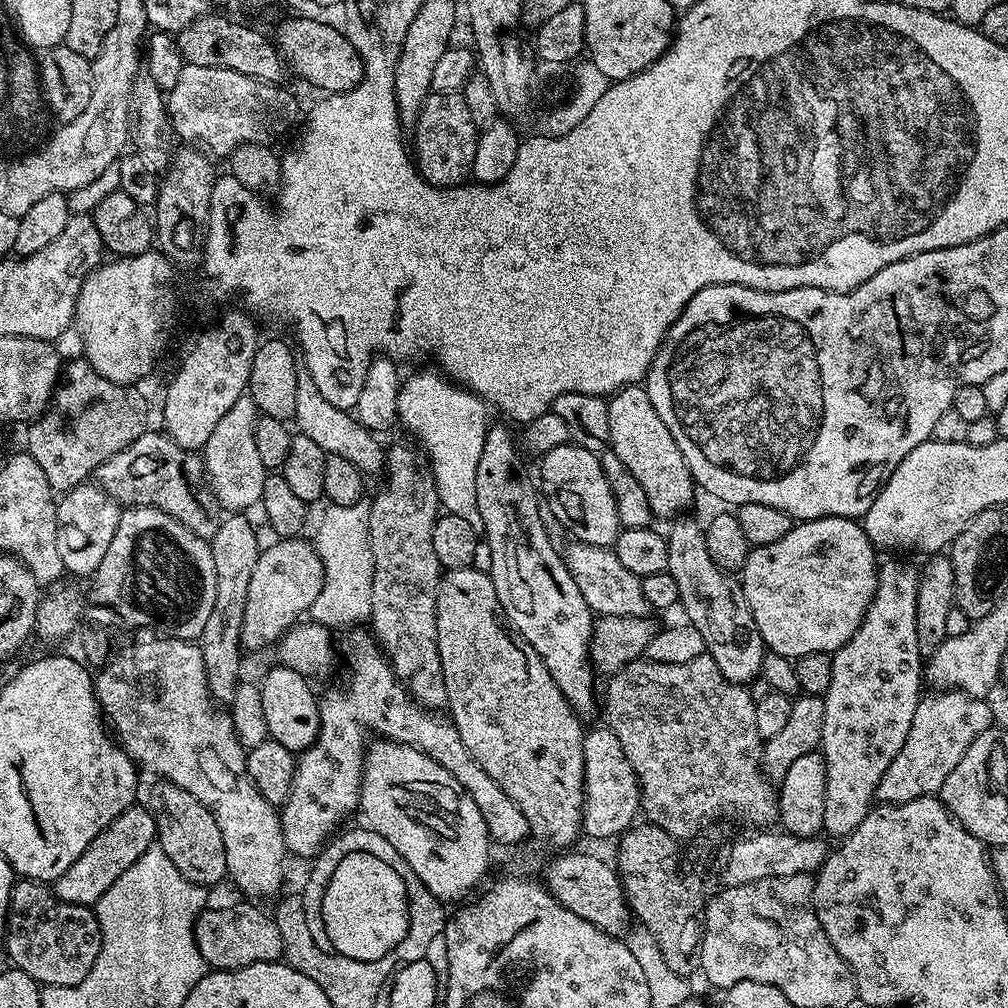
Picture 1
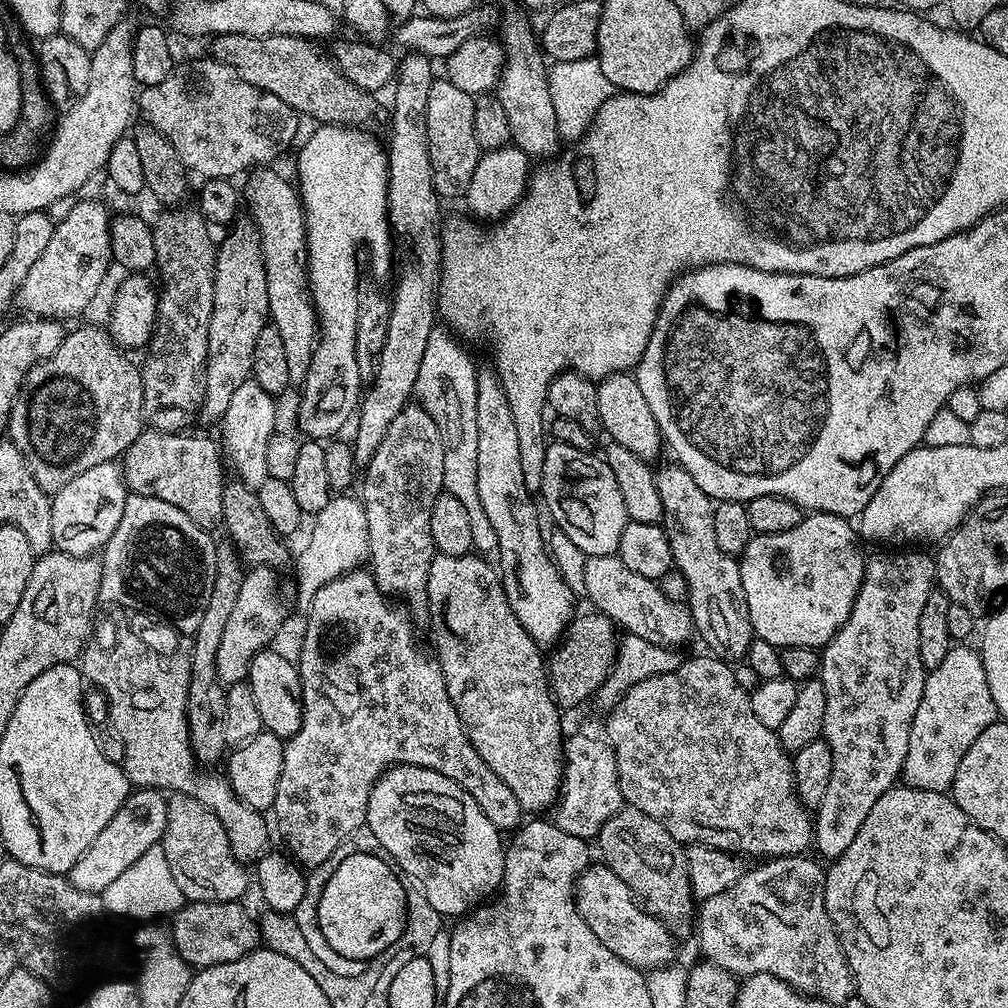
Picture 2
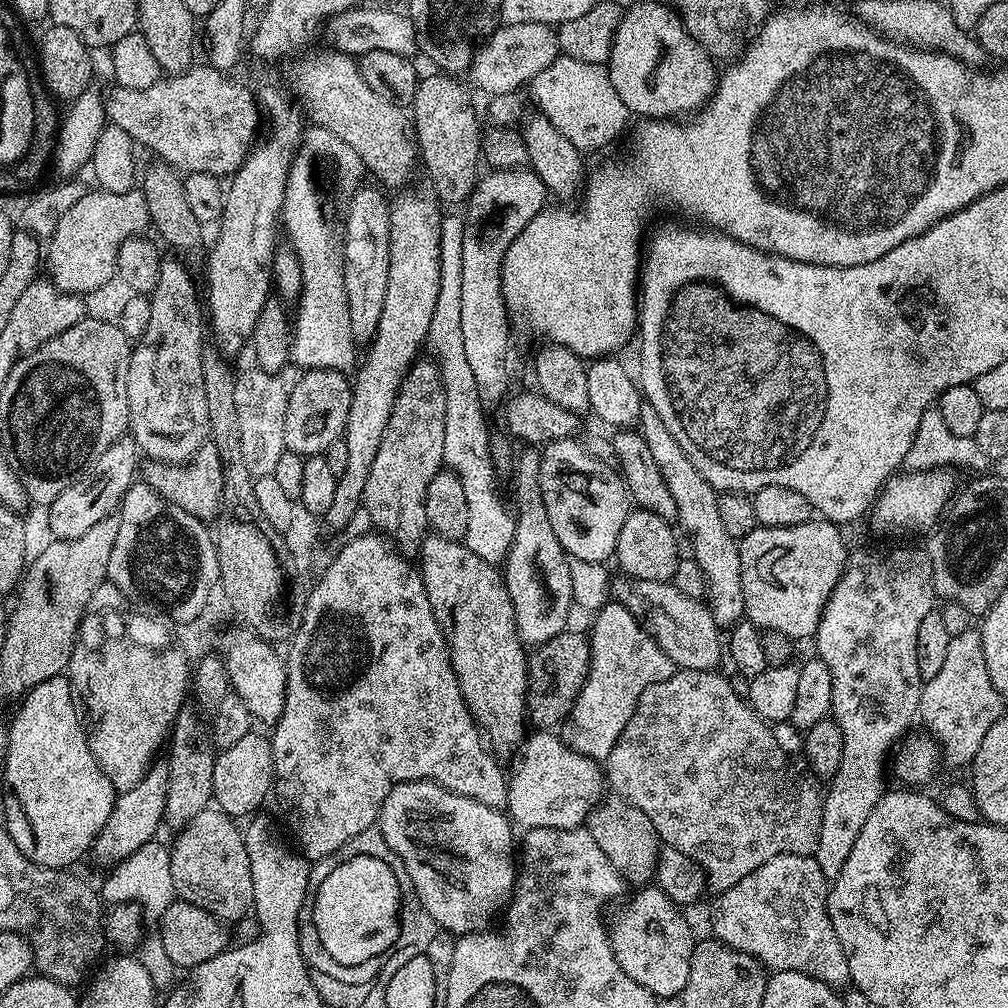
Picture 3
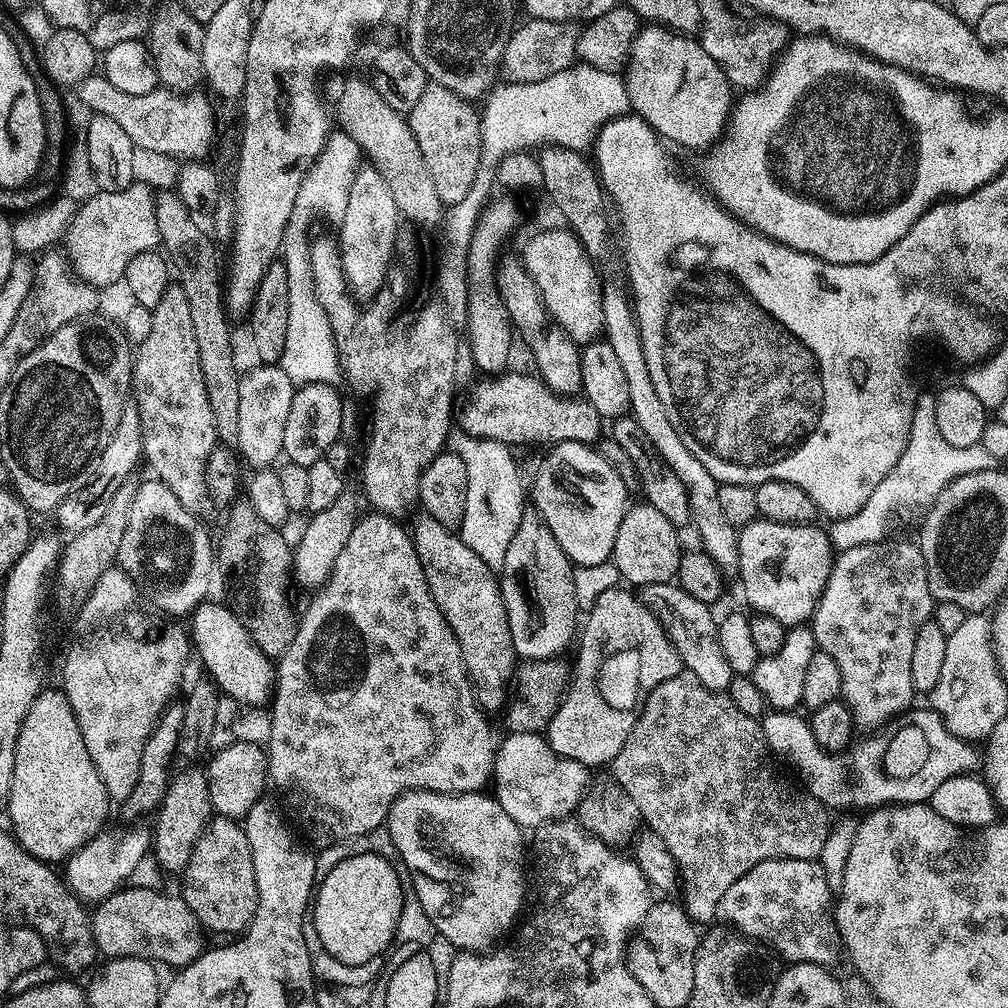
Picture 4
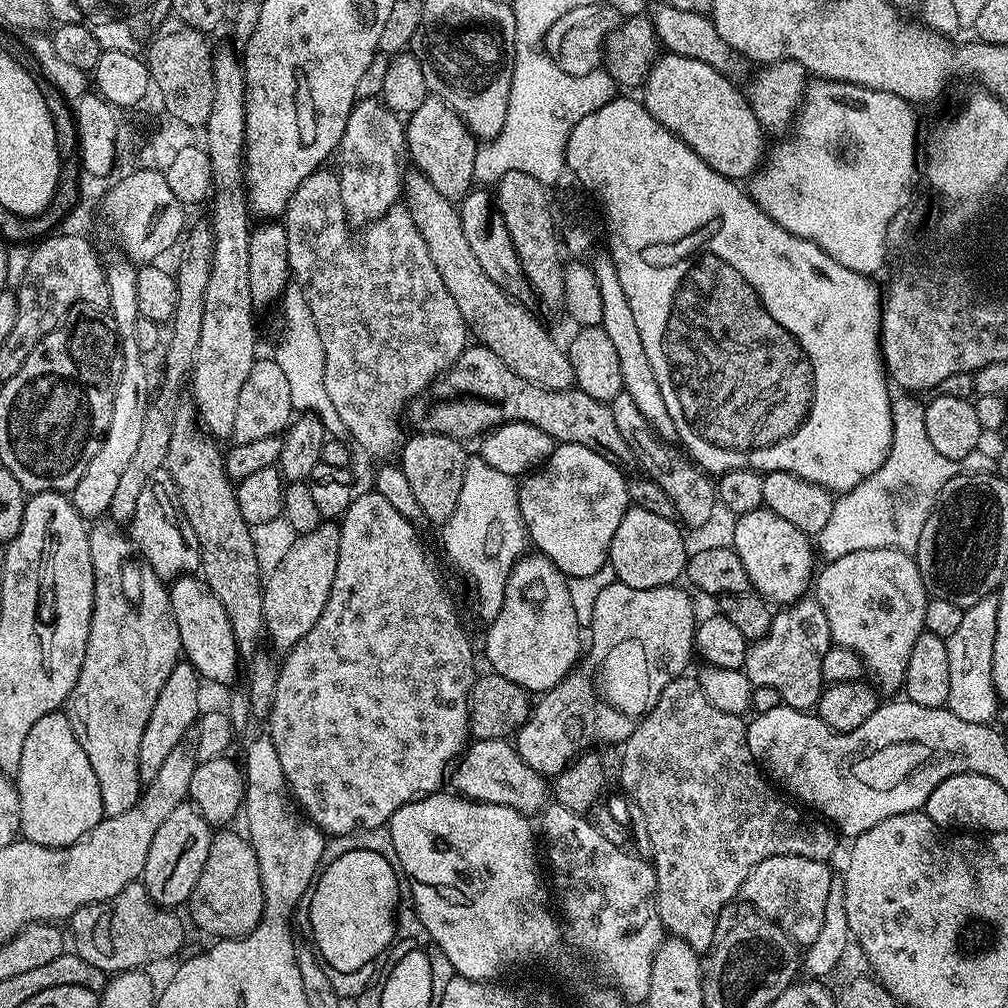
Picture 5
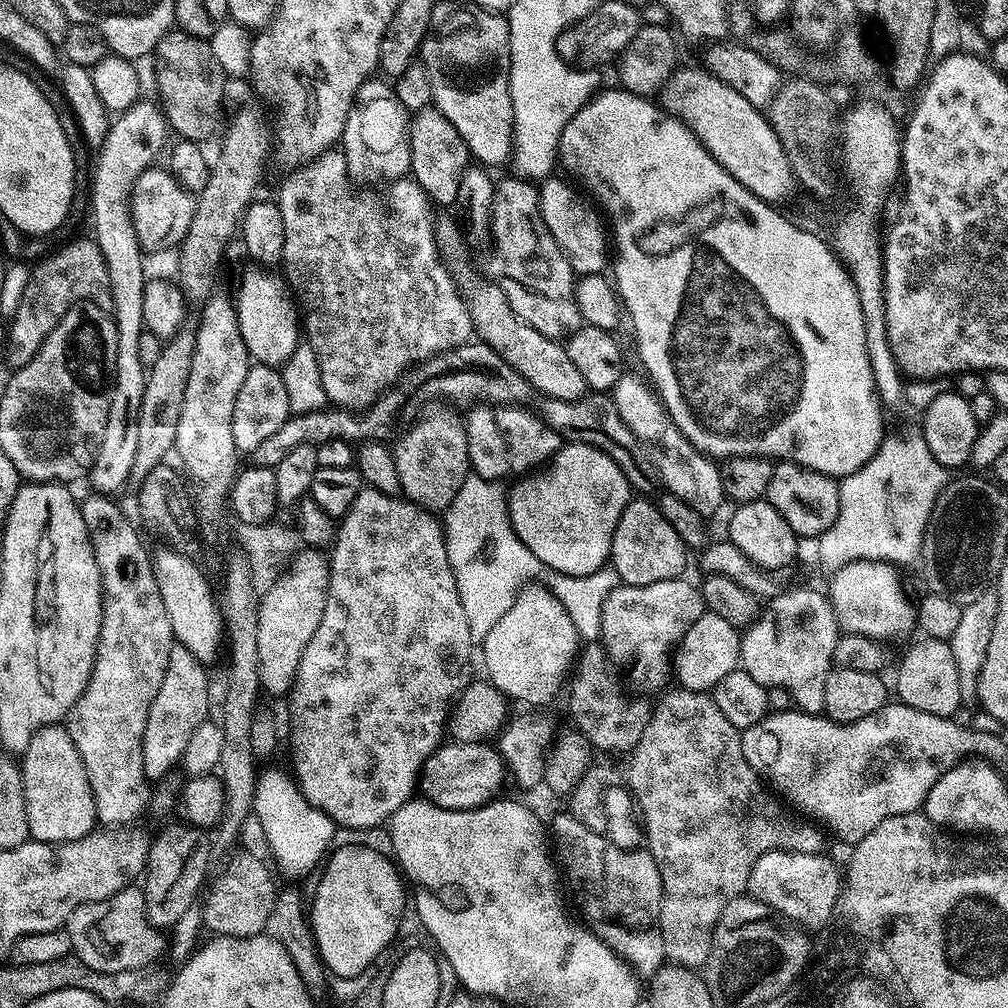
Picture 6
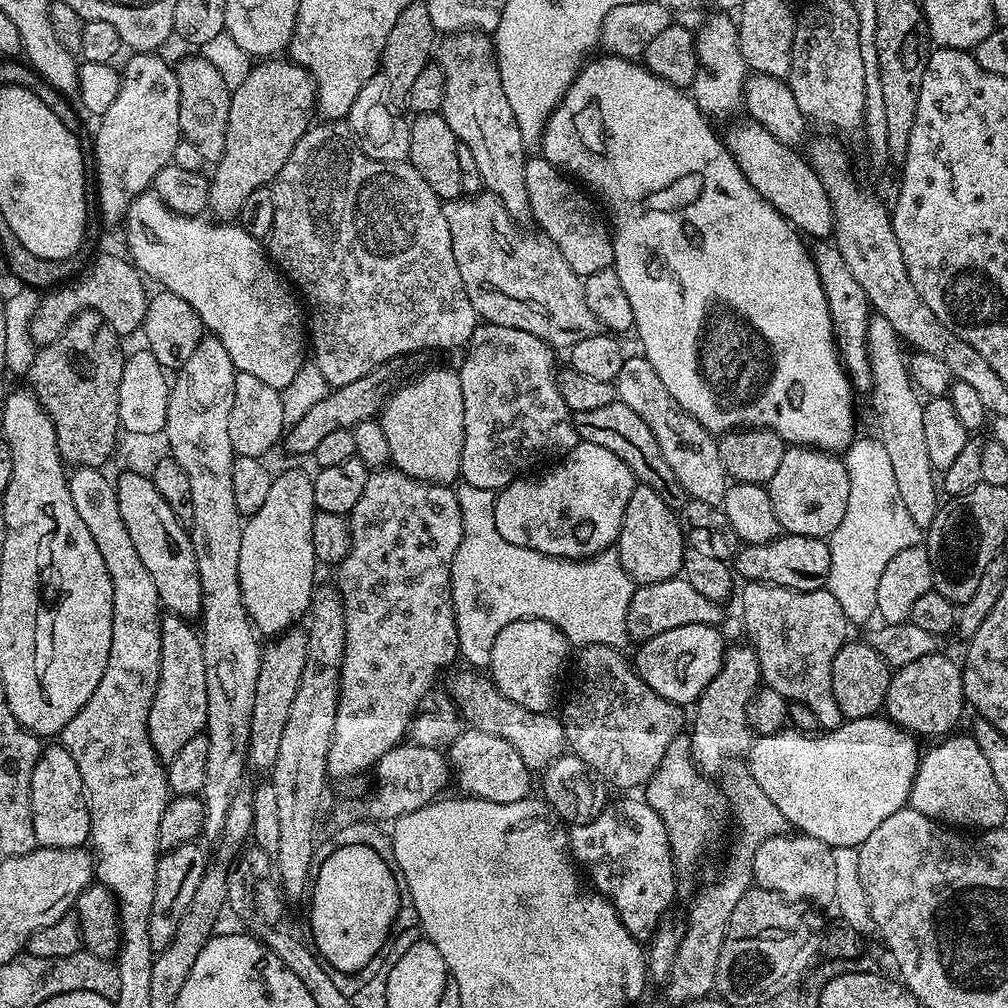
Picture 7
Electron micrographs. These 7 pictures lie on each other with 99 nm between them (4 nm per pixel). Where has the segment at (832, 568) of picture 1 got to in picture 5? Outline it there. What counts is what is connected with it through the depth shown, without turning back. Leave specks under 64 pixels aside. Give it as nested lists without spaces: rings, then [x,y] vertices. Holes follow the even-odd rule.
[[[766,507],[737,516],[734,523],[730,544],[736,549],[738,558],[742,558],[742,566],[746,566],[749,585],[773,605],[795,604],[807,593],[804,592],[807,588],[809,591],[814,580],[814,544],[810,537]]]

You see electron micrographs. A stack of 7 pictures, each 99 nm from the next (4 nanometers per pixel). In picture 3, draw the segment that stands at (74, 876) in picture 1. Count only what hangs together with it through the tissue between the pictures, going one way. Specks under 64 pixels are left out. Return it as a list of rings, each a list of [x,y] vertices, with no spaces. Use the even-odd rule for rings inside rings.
[[[164,762],[153,763],[145,772],[142,782],[134,786],[134,790],[119,793],[114,802],[114,810],[110,810],[110,818],[106,818],[106,826],[98,834],[94,845],[94,856],[100,860],[109,860],[115,866],[120,861],[130,858],[134,850],[146,846],[146,842],[157,839],[156,832],[165,823],[164,811],[168,797],[168,766]]]

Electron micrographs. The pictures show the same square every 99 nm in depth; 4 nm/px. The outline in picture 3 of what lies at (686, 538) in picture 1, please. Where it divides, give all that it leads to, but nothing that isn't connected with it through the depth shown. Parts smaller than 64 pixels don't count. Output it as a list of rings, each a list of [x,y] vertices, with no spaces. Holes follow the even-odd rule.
[[[647,402],[640,405],[638,431],[640,437],[646,442],[650,455],[654,457],[654,462],[658,462],[658,470],[662,470],[662,478],[666,480],[666,486],[670,486],[670,494],[674,497],[674,506],[678,506],[676,520],[678,524],[684,527],[685,534],[692,539],[691,559],[696,560],[698,566],[702,566],[704,577],[708,583],[707,608],[712,612],[713,620],[720,630],[731,630],[741,620],[745,619],[742,566],[740,565],[740,545],[738,541],[730,534],[726,534],[726,529],[722,527],[722,521],[718,514],[718,493],[715,488],[710,486],[710,482],[706,482],[706,478],[702,478],[702,474],[698,474],[694,462],[690,462],[690,458],[686,458],[682,446],[678,446],[674,434],[670,434],[670,430],[666,430],[666,422],[662,422],[662,418],[658,418],[658,410],[654,410],[654,406],[650,406]]]

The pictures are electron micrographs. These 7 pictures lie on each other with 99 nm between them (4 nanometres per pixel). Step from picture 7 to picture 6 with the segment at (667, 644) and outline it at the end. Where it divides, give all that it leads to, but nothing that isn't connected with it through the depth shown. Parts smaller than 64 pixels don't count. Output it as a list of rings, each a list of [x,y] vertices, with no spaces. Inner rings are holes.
[[[704,611],[702,618],[698,618],[690,630],[686,630],[671,653],[670,668],[674,676],[676,672],[675,683],[691,692],[711,693],[728,674],[738,668],[740,638],[741,633],[730,622],[726,622],[726,618],[718,618],[718,614]]]

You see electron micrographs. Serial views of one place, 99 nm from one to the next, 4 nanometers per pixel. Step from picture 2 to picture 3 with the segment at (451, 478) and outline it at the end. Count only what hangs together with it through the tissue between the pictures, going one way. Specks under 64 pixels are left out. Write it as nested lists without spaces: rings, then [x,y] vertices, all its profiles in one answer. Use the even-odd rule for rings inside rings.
[[[463,215],[444,216],[440,247],[442,278],[438,278],[438,302],[434,306],[434,318],[430,321],[427,347],[436,348],[434,360],[440,366],[440,377],[446,394],[444,462],[462,478],[462,486],[466,490],[466,507],[470,509],[470,523],[466,525],[462,543],[486,563],[500,566],[508,558],[516,517],[513,509],[504,505],[504,500],[496,489],[496,468],[492,465],[492,452],[488,449],[488,430],[484,426],[486,409],[478,398],[474,373],[466,359],[466,349],[462,347],[463,233]]]

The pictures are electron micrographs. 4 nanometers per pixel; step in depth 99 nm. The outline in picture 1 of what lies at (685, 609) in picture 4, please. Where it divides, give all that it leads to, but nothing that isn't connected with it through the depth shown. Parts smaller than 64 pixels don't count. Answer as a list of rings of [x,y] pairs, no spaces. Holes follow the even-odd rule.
[[[575,541],[565,549],[564,561],[586,604],[595,615],[645,617],[649,613],[650,609],[645,595],[642,594],[639,577],[631,574],[630,570],[618,561],[613,549]]]

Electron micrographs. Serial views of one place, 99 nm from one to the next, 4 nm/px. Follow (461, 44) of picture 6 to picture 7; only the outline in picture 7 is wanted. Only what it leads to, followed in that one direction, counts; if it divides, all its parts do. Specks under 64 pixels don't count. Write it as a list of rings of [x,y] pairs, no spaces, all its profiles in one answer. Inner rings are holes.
[[[475,30],[448,34],[439,41],[438,62],[444,71],[446,78],[446,94],[444,95],[444,106],[442,114],[454,130],[457,141],[470,146],[470,154],[474,154],[474,163],[478,165],[482,173],[484,188],[493,192],[500,199],[502,206],[506,206],[506,212],[510,218],[521,226],[528,226],[533,223],[532,207],[528,201],[526,190],[526,170],[524,162],[526,159],[526,141],[522,130],[518,130],[518,122],[514,122],[514,110],[510,110],[510,101],[506,98],[506,90],[502,86],[500,71],[496,65],[496,50],[491,35]]]

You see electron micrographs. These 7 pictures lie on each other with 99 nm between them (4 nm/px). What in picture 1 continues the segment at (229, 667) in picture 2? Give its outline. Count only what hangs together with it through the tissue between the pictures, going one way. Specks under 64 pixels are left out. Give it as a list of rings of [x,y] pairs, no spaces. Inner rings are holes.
[[[280,538],[263,549],[254,562],[254,575],[250,578],[250,590],[246,593],[246,614],[242,622],[242,634],[240,643],[245,649],[256,652],[267,644],[275,645],[283,637],[284,633],[297,623],[312,607],[323,588],[324,570],[319,554],[316,552],[315,543],[304,541],[304,538]]]

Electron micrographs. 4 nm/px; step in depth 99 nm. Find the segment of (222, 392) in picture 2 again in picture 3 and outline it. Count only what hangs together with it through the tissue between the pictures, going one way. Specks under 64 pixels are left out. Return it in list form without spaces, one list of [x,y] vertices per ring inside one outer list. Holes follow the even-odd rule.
[[[272,84],[259,89],[258,103],[266,117],[267,131],[269,128],[272,133],[257,143],[240,169],[227,181],[224,209],[218,221],[220,233],[208,256],[206,310],[210,315],[210,332],[216,335],[215,343],[228,358],[238,355],[243,348],[245,351],[258,314],[262,314],[262,306],[270,299],[274,288],[272,263],[278,251],[276,232],[278,236],[288,167],[300,148],[306,127],[301,109],[285,89],[284,92]]]

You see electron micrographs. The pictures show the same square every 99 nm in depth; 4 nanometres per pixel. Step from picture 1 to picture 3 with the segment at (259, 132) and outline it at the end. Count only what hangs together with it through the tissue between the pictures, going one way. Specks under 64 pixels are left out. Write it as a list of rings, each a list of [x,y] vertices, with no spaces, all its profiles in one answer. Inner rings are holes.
[[[203,67],[165,75],[146,90],[112,86],[103,97],[104,112],[110,123],[126,130],[139,147],[149,148],[156,158],[181,173],[205,172],[228,178],[258,143],[262,109],[255,91],[231,80],[231,75],[219,68]]]

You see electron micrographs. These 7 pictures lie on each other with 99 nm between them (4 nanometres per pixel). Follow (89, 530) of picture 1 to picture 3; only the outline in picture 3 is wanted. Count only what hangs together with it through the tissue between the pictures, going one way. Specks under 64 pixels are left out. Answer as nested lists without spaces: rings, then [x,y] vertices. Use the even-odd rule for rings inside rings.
[[[125,434],[102,455],[95,457],[87,471],[73,480],[70,486],[66,486],[66,490],[62,490],[62,494],[58,494],[52,504],[47,505],[48,528],[53,532],[51,535],[57,540],[73,540],[86,534],[86,530],[92,529],[96,523],[102,522],[102,518],[113,515],[119,509],[126,490],[137,479],[136,456],[136,442],[131,435]]]

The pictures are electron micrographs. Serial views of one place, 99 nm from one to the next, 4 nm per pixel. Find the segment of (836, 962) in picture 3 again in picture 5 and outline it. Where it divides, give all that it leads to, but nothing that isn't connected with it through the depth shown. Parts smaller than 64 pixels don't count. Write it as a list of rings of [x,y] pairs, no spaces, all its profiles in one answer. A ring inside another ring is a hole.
[[[775,856],[766,858],[750,870],[746,882],[740,888],[739,899],[743,903],[751,904],[757,908],[766,919],[777,924],[783,932],[797,945],[806,946],[818,938],[822,930],[822,918],[826,918],[826,894],[830,894],[830,882],[834,875],[833,869],[828,869],[829,865],[823,860],[811,860],[801,856]]]

